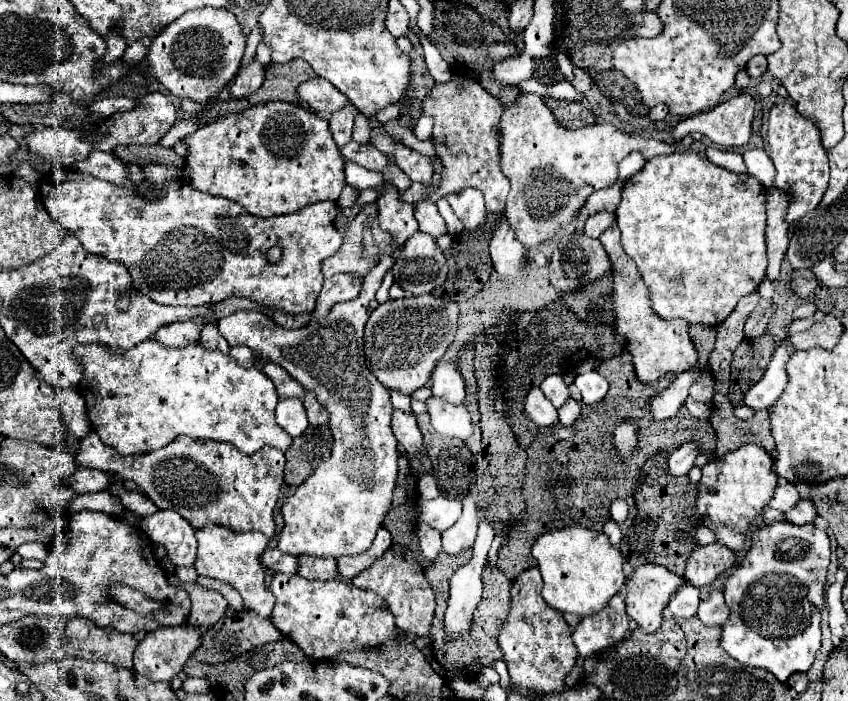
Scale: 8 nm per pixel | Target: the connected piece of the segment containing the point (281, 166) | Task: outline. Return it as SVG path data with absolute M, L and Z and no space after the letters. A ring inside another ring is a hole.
M271 102L271 104L261 104L259 108L249 108L247 112L241 112L239 116L223 116L223 120L215 120L203 128L197 128L193 134L187 136L185 140L187 144L187 164L183 168L183 176L185 180L197 188L197 190L203 190L207 194L213 194L213 196L223 196L223 198L229 198L237 204L241 204L249 214L253 216L279 216L279 214L291 214L303 206L309 206L309 204L315 204L315 202L321 202L321 200L331 200L331 202L337 202L339 196L341 196L341 190L345 186L345 158L341 156L331 132L329 132L329 124L323 116L317 116L315 112L307 112L305 108L301 106L295 106L295 104L289 104L289 102Z

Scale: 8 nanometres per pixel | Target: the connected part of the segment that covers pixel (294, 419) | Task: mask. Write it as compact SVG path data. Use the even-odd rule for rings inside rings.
M281 398L277 404L277 422L291 436L301 436L309 426L303 402L297 398Z

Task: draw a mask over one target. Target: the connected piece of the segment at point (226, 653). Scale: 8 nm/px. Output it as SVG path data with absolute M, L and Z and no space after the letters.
M247 610L235 612L235 614L219 620L219 624L215 624L211 630L207 630L203 634L201 648L199 648L199 652L195 652L193 658L199 662L205 662L205 664L221 664L221 662L229 662L229 660L241 656L243 652L249 652L267 642L277 642L281 638L283 638L283 634L271 624L269 618L261 618L259 614L247 612Z

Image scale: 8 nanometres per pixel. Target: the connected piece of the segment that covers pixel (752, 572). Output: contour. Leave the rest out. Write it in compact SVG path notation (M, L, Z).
M771 522L761 526L759 530L751 532L751 548L745 554L745 558L739 562L739 566L735 568L735 572L727 578L725 582L725 604L729 606L729 620L721 626L721 648L733 656L737 662L753 666L753 668L765 668L769 670L779 682L785 682L791 674L795 672L807 672L815 660L815 654L821 646L821 610L823 610L823 598L825 598L825 576L827 576L827 566L829 566L829 536L825 530L819 530L813 524L803 524L803 526L795 526L795 524L787 524L787 522Z

